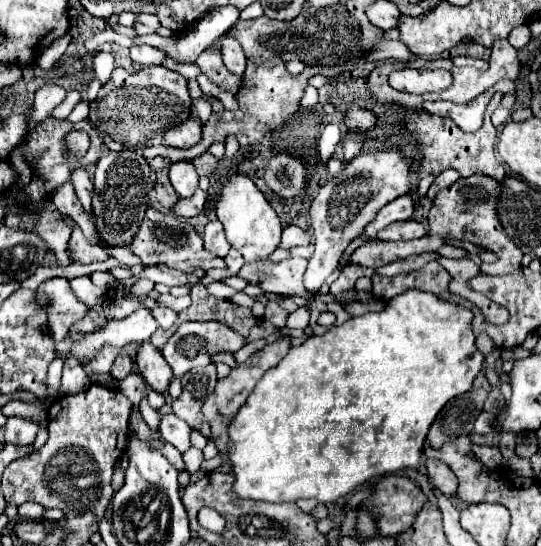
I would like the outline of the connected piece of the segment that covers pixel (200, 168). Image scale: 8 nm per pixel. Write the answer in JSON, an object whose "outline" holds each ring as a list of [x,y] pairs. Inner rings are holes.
{"outline":[[[204,152],[202,156],[194,158],[192,164],[194,164],[194,168],[196,168],[196,172],[198,172],[200,176],[208,176],[208,174],[218,166],[218,158],[214,158],[210,152]]]}

